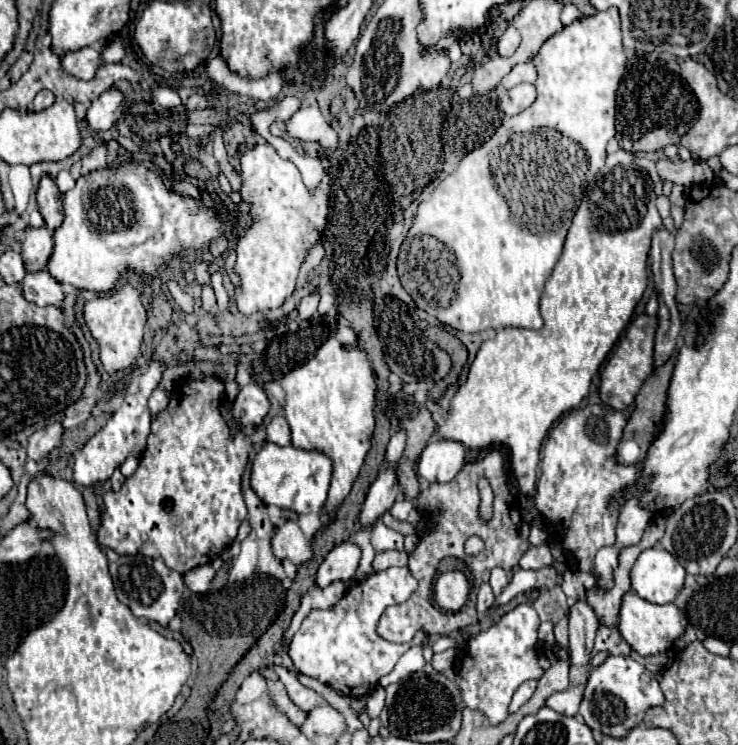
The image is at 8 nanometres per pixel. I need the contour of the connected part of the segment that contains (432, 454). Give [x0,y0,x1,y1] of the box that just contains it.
[416,437,466,485]

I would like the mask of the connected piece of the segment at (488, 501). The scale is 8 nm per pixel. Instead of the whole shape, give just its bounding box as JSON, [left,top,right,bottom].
[478,479,492,521]

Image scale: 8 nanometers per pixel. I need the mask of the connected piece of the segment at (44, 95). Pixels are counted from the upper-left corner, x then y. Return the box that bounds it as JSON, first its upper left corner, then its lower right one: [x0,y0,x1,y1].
[32,91,54,111]

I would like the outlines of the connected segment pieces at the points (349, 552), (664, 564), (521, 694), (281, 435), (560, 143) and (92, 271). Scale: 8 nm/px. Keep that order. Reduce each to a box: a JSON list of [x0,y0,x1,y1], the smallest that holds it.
[[316,541,360,587],[632,547,684,603],[510,681,536,713],[266,413,290,445],[396,9,626,333],[48,161,222,291]]

